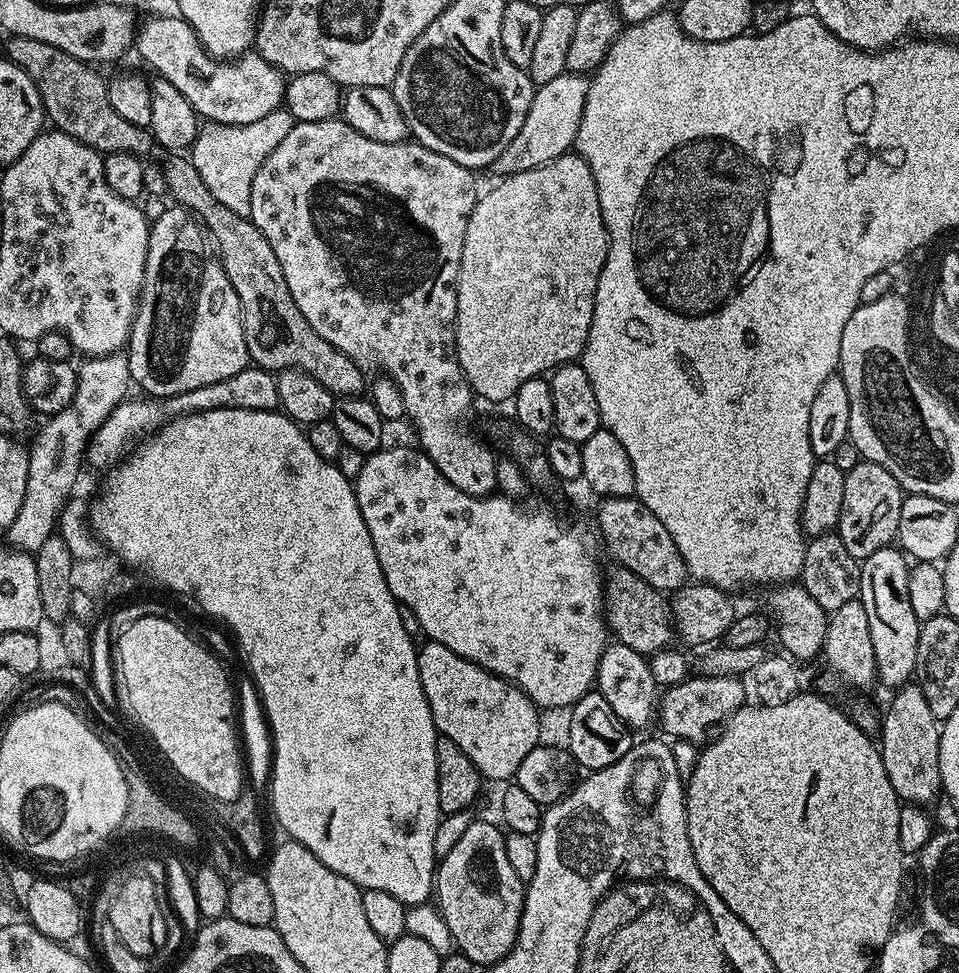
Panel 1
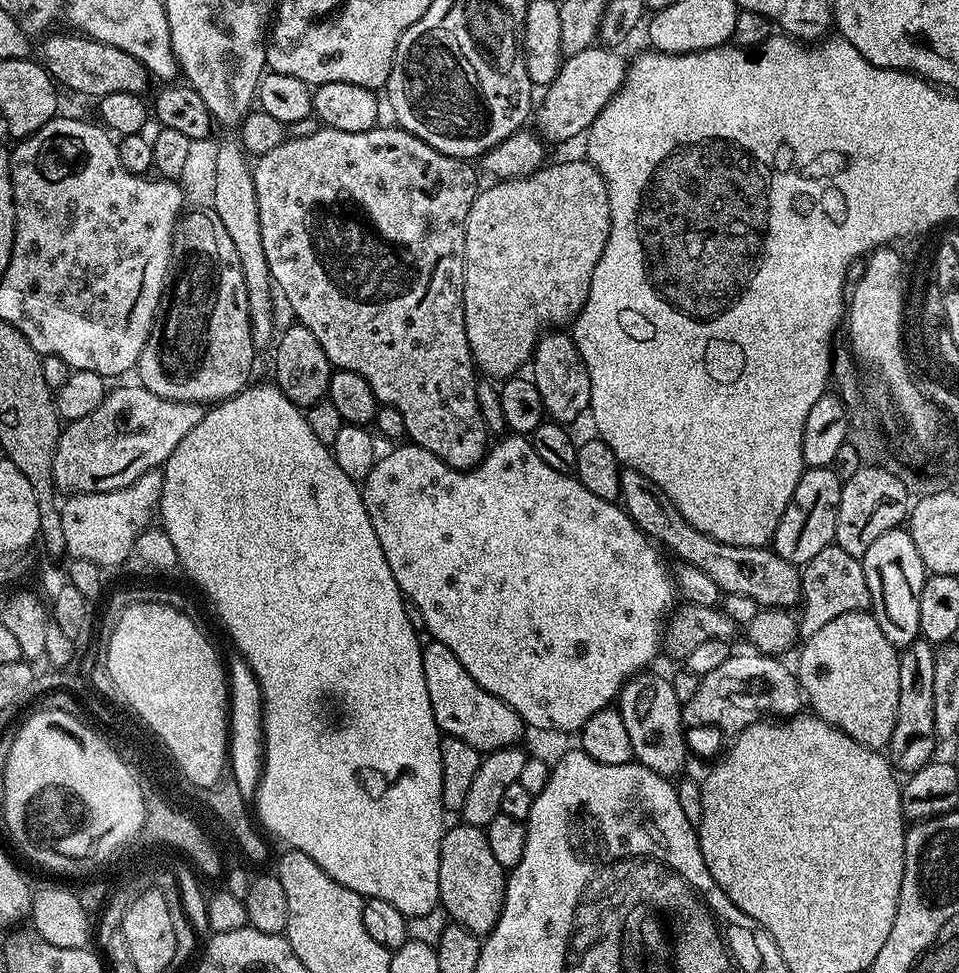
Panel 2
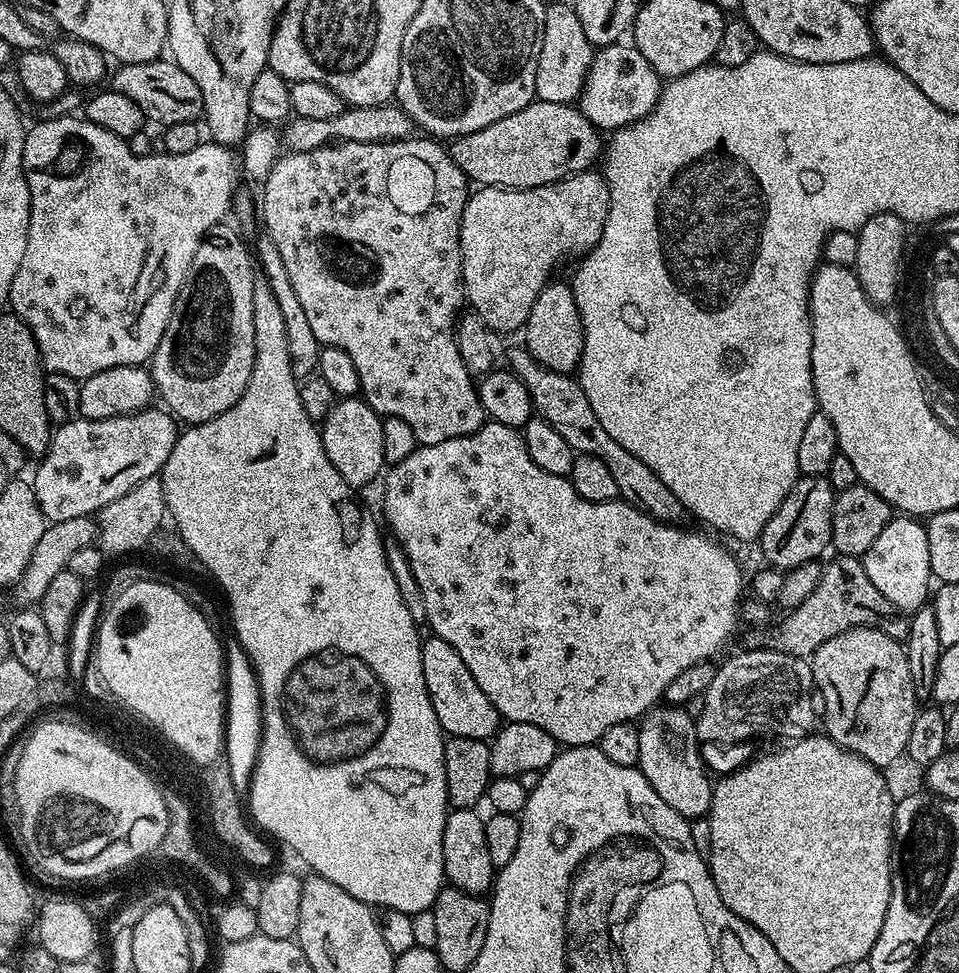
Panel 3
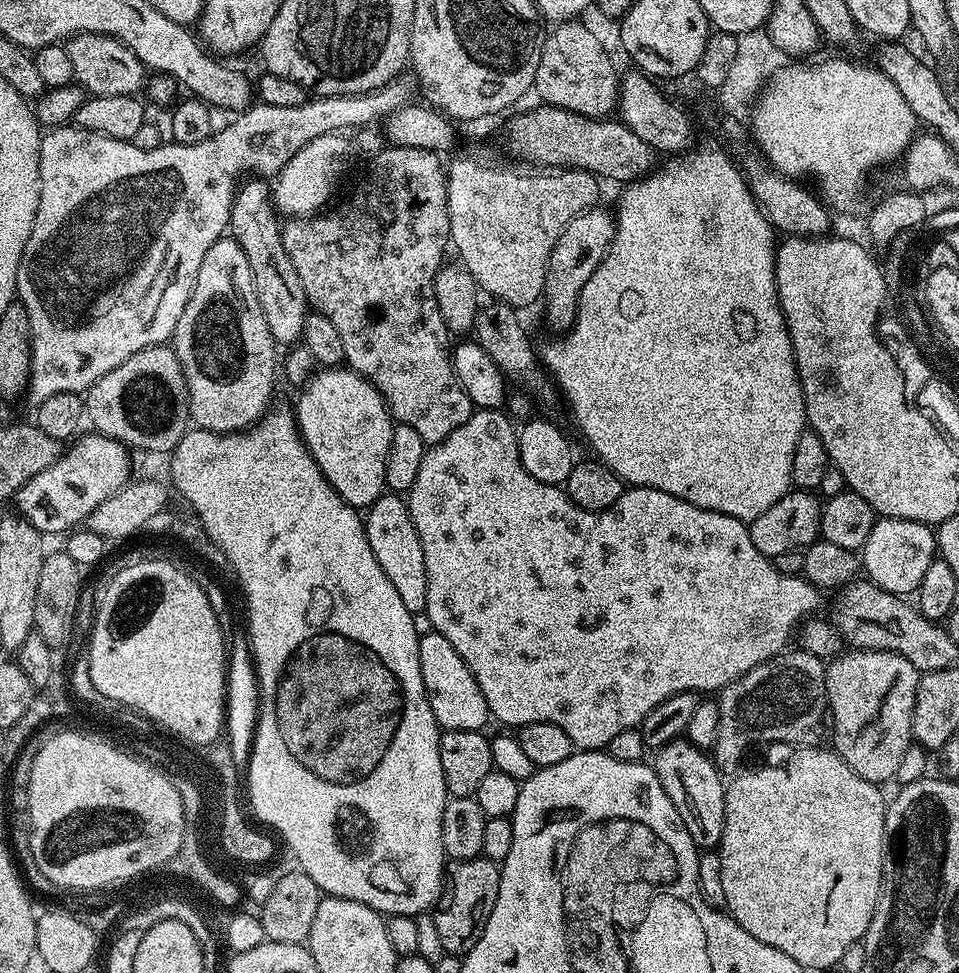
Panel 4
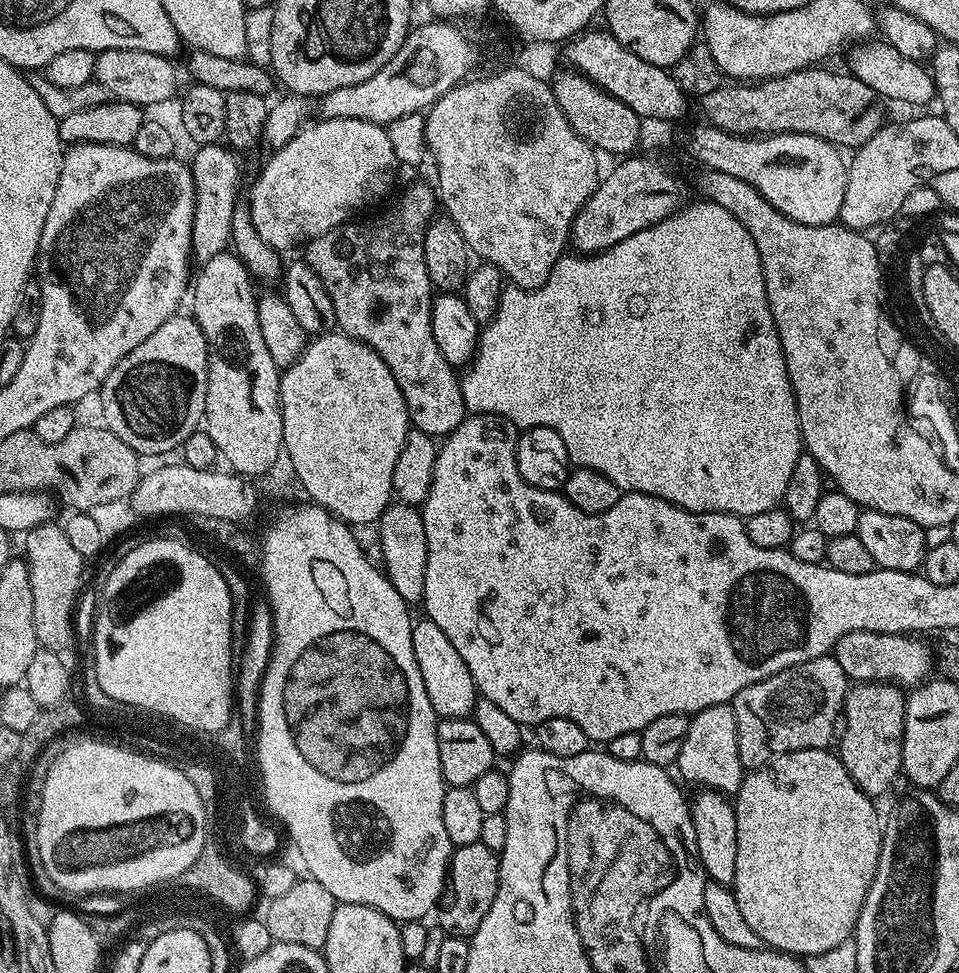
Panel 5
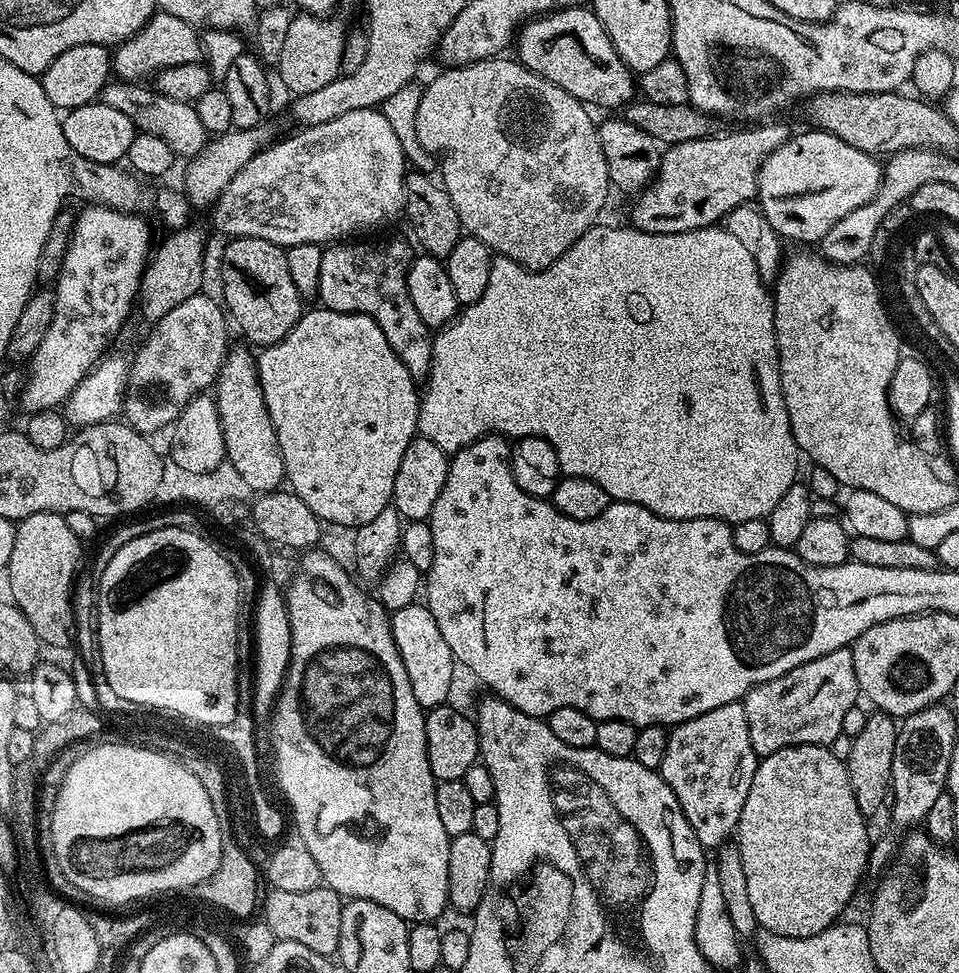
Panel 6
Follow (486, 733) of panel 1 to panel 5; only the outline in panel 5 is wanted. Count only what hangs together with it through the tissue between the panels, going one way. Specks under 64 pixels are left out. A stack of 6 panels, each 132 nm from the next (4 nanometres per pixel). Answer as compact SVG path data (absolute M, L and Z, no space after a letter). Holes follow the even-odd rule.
M420 618L412 625L412 641L418 670L422 670L422 686L426 686L426 698L430 698L430 706L434 706L437 717L446 720L471 717L478 697L476 683L470 678L470 670L466 670L466 662L462 662L458 650L454 650L450 638L446 638L432 620Z

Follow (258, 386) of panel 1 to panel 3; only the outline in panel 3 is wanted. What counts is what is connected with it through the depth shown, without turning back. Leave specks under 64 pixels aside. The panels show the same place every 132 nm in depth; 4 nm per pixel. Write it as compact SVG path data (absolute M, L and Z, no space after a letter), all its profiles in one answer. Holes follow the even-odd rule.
M149 406L125 416L107 416L101 420L73 418L61 423L51 433L51 444L36 468L36 480L31 481L45 521L66 522L66 518L92 516L108 503L122 498L143 479L157 475L163 469L164 463L170 458L170 450L174 450L177 435L177 421L171 412L160 406Z

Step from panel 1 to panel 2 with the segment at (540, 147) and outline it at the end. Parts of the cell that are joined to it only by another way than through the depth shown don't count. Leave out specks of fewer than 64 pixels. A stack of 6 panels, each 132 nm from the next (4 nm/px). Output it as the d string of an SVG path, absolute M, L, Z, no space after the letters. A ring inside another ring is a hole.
M593 46L567 57L561 63L554 82L543 89L544 97L541 100L539 97L534 112L535 127L545 141L572 140L587 133L594 118L602 114L606 102L618 94L624 84L624 75L628 73L626 60L616 52L619 51L608 46Z

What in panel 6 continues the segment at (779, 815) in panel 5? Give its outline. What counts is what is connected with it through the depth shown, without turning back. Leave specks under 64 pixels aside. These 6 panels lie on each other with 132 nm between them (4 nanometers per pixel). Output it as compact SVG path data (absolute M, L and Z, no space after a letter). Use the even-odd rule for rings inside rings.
M799 744L763 757L754 770L754 782L750 782L750 794L746 794L746 806L742 806L742 818L734 833L734 843L742 854L742 870L746 870L746 891L750 893L750 906L754 906L757 925L786 938L810 938L810 934L818 934L831 924L837 923L843 917L840 915L843 914L844 907L851 902L864 872L869 871L869 821L862 814L862 810L858 810L858 802L854 802L854 790L850 786L847 763L841 757L839 760L832 751L831 747L823 744Z

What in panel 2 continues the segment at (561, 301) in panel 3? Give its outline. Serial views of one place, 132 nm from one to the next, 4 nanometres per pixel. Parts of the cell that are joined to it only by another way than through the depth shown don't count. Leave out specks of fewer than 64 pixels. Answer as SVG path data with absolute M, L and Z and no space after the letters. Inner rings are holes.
M548 330L536 342L530 361L530 379L544 403L545 413L555 423L572 426L580 415L589 411L590 374L582 354L571 335L564 330Z

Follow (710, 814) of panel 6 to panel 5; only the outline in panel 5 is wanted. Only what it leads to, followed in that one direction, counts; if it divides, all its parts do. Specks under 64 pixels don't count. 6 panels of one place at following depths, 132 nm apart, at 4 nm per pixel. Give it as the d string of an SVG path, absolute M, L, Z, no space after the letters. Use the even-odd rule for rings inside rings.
M731 703L715 704L689 719L674 768L680 771L679 779L685 785L697 784L695 787L700 790L735 794L740 789L746 770L738 758L738 722L734 722Z

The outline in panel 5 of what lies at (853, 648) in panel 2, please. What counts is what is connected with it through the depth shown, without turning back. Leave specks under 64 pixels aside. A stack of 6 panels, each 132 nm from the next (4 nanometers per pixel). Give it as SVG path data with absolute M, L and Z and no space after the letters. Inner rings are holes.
M887 682L853 683L844 699L846 730L838 736L838 755L850 778L867 796L883 797L890 790L890 782L901 775L905 699L903 687Z

